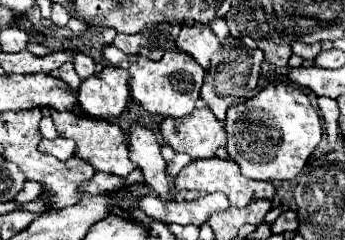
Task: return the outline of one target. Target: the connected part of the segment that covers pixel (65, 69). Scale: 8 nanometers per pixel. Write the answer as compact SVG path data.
M63 64L61 68L57 68L55 72L53 72L53 76L55 78L61 78L61 80L65 80L73 90L77 90L79 88L79 84L81 84L81 80L79 80L79 76L77 76L77 72L75 72L75 68L73 68L73 64Z

